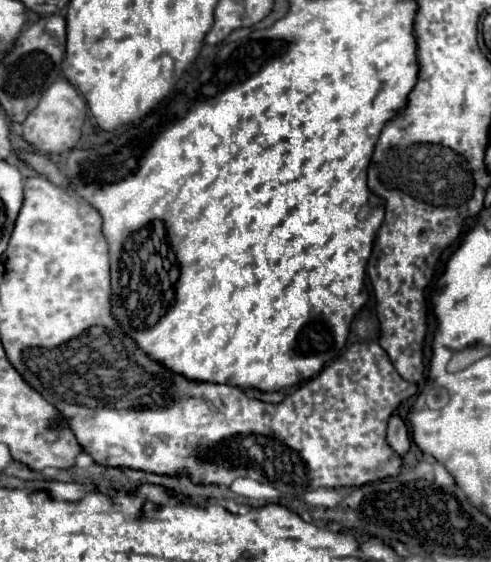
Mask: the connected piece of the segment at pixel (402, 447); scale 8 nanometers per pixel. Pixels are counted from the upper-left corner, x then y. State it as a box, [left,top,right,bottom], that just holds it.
[386,416,410,454]

